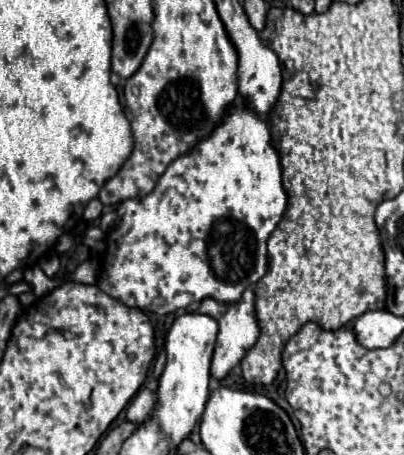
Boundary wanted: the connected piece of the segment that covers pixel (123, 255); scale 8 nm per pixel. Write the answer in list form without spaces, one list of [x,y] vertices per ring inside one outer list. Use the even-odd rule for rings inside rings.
[[[244,100],[234,102],[226,114],[222,116],[222,120],[218,122],[218,126],[210,132],[208,138],[198,140],[194,144],[194,148],[182,156],[178,156],[166,170],[164,174],[158,178],[154,190],[146,196],[136,196],[130,200],[124,200],[118,206],[118,214],[120,214],[120,224],[118,230],[114,230],[108,236],[108,250],[104,254],[104,264],[100,268],[98,274],[98,286],[100,290],[104,290],[108,296],[112,296],[114,300],[130,306],[130,308],[140,308],[140,310],[148,310],[148,312],[156,312],[156,314],[170,314],[176,310],[186,310],[186,308],[194,308],[202,298],[214,298],[220,302],[236,302],[242,292],[250,286],[254,286],[268,268],[268,258],[266,258],[266,240],[272,234],[272,230],[276,228],[276,224],[280,222],[282,214],[286,210],[286,190],[282,186],[282,162],[280,162],[280,154],[272,144],[272,132],[270,126],[264,118],[260,118]]]

